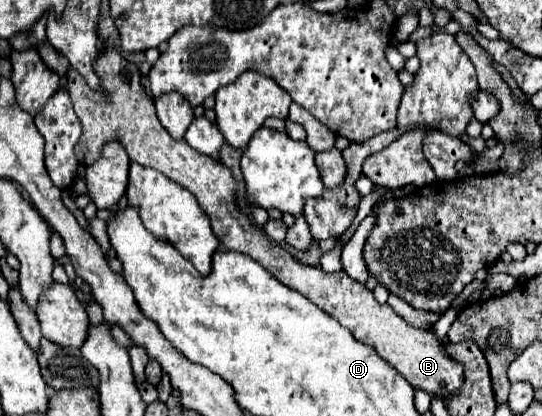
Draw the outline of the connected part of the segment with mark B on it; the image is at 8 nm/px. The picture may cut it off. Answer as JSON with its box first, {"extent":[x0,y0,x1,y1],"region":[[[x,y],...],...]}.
{"extent":[63,47,463,397],"region":[[[115,47],[101,49],[99,59],[95,59],[95,73],[101,81],[99,91],[83,85],[83,77],[73,67],[69,67],[67,85],[63,85],[63,89],[71,95],[71,103],[83,125],[83,133],[75,145],[75,157],[81,165],[91,165],[97,161],[107,139],[119,141],[125,147],[129,159],[167,175],[171,181],[179,183],[183,189],[195,195],[201,209],[211,219],[213,233],[225,251],[237,251],[259,261],[259,265],[265,267],[283,285],[299,291],[321,311],[335,317],[353,333],[357,341],[373,347],[377,355],[391,363],[391,367],[395,367],[413,387],[425,389],[427,393],[439,397],[459,391],[463,385],[463,365],[445,353],[443,341],[437,341],[433,331],[411,327],[389,305],[379,305],[373,293],[367,291],[365,285],[353,281],[345,271],[325,273],[323,269],[295,261],[283,247],[271,243],[261,233],[261,229],[253,227],[235,205],[235,179],[231,171],[217,159],[193,151],[185,139],[173,139],[163,129],[155,115],[153,97],[147,95],[141,85],[139,69],[131,61],[125,61]]]}

